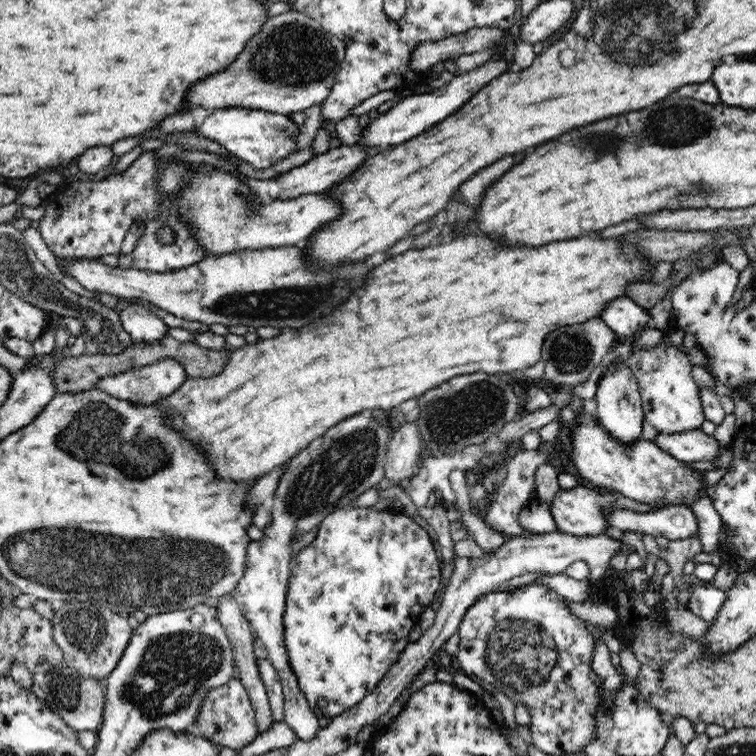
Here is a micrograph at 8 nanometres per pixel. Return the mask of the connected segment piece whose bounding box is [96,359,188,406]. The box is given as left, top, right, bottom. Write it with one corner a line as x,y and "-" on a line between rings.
165,359
106,376
96,384
96,388
117,399
136,401
148,406
180,388
186,377
187,372
178,361

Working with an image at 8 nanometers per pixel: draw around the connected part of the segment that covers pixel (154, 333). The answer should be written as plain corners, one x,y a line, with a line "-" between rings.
130,305
119,312
124,330
136,343
153,343
164,338
169,326
156,313
140,305

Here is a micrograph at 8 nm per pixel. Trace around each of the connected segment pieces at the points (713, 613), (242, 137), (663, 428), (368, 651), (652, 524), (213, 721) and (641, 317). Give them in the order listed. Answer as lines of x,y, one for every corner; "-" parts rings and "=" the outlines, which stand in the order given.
706,583
703,586
696,585
692,593
688,593
686,608
695,616
711,623
718,617
720,608
726,601
726,594
714,587
714,584
=
246,108
216,109
213,114
206,116
200,126
193,129
194,134
208,140
216,141
238,159
248,162
250,166
258,170
266,170
276,164
278,160
284,160
295,150
295,140
298,137
300,127
290,119
288,115
270,113
264,110
=
665,343
657,344
650,350
638,347
630,354
627,362
636,377
645,418
658,432
672,434
683,430
700,429
704,422
699,387
692,379
692,363
687,354
676,345
667,346
=
350,504
338,510
332,511
319,524
318,534
311,544
299,550
296,557
291,562
291,576
288,582
288,594
286,594
286,604
284,607
284,638
289,663
293,673
297,678
300,691
304,693
304,697
308,700
310,708
314,714
320,718
327,717
329,720
340,716
344,711
350,710
356,704
362,702
368,694
372,694
379,686
380,679
388,672
388,669
395,664
404,650
408,646
410,640
408,635
412,629
418,624
420,614
426,606
432,605
436,599
436,592
440,590
442,579
442,559
438,555
436,542
430,539
430,535
422,522
404,515
395,508
379,507
358,507
=
664,505
660,509
640,513
628,509
610,510
603,514
608,526
625,532
643,532
668,540
697,537
696,515
686,505
=
234,677
223,686
211,690
205,702
200,704
200,710
198,710
194,724
206,739
236,751
252,742
258,734
255,710
250,701
250,696
245,690
243,682
=
630,297
612,300
600,314
600,318
620,336
634,339
639,328
652,322
648,309
636,304

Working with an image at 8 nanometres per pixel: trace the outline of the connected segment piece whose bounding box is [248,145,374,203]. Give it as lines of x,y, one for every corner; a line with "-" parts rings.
342,145
339,148
330,149
324,154
320,154
320,156
313,156
304,164
270,179
258,180
248,177
248,186
264,203
298,198
298,196
304,194
324,193
330,187
335,187
339,182
345,181
362,162
372,155
374,153
370,149
362,149
362,147
356,145
351,145
350,147

